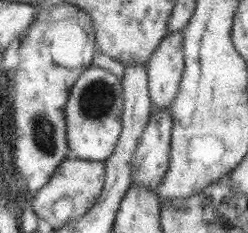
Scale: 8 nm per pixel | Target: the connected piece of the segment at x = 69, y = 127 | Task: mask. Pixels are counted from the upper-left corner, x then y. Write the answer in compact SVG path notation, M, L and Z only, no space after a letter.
M89 65L70 88L65 105L67 143L71 158L105 162L115 152L122 129L124 92L119 78L111 71Z

